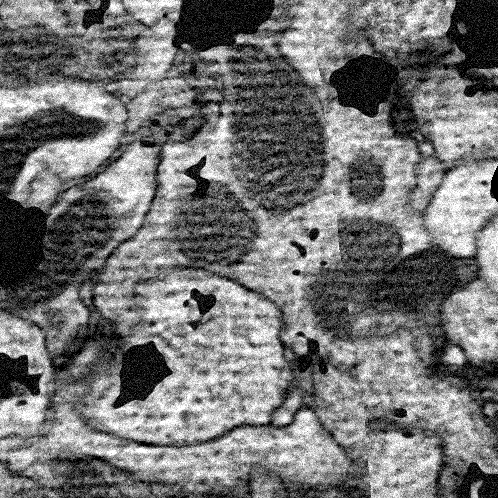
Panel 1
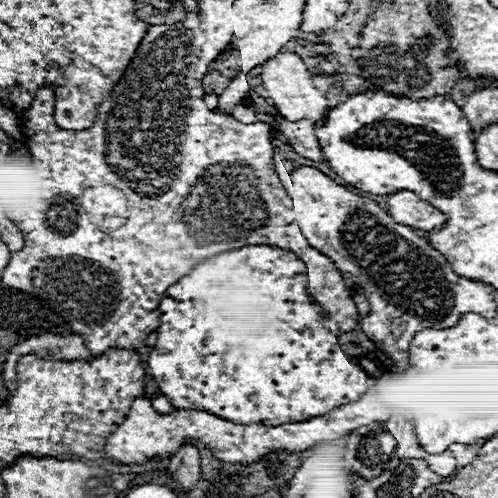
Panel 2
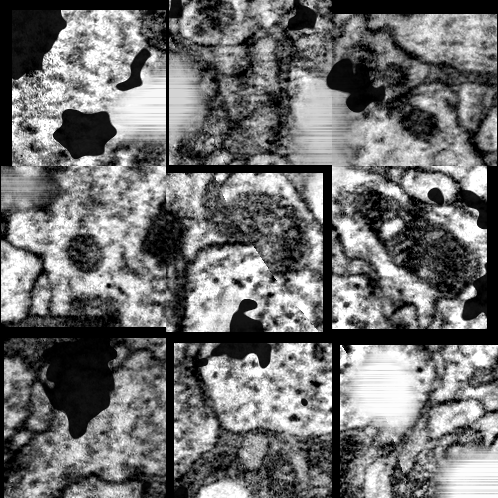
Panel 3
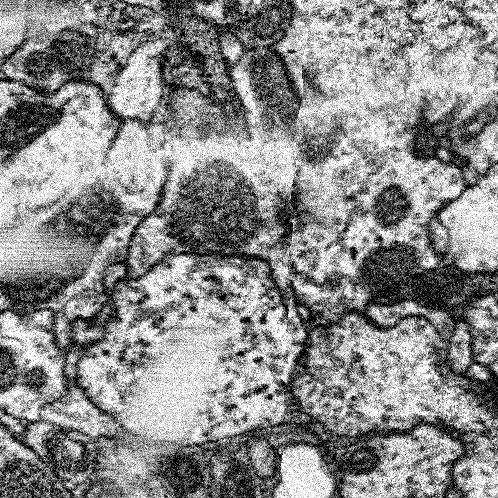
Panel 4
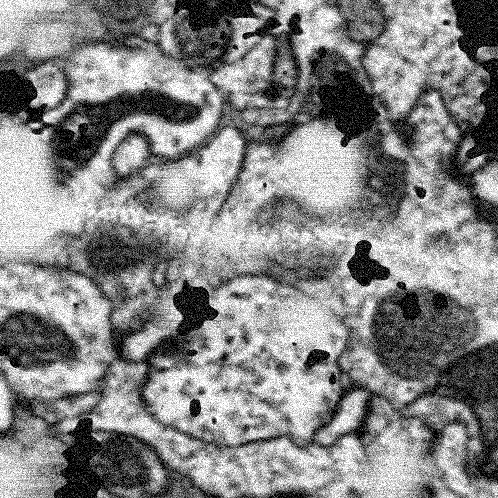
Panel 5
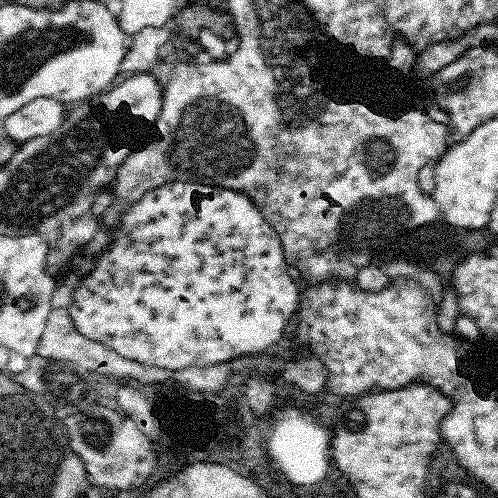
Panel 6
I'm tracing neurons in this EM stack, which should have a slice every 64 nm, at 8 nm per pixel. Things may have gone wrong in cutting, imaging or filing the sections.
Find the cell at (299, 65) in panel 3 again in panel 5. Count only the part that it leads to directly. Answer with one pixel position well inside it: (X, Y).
(251, 23)

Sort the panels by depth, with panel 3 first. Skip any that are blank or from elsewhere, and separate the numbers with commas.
3, 4, 6, 2, 1, 5

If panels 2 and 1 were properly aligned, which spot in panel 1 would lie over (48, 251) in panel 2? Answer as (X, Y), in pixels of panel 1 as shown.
(380, 219)

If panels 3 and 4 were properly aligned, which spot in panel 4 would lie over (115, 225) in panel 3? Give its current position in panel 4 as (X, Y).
(355, 190)

